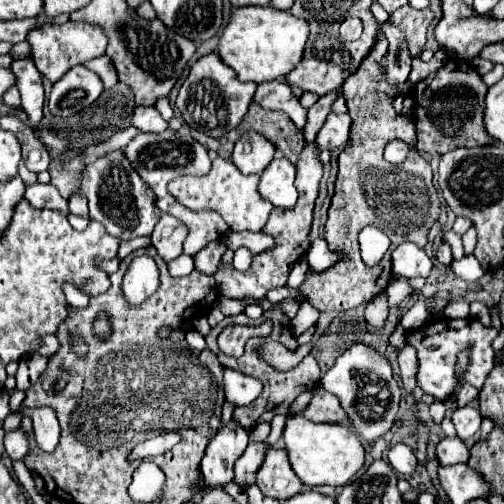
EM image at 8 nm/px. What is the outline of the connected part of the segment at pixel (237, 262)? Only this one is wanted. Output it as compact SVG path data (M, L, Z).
M240 246L238 250L236 250L236 254L234 254L234 260L232 260L232 266L236 268L236 270L246 270L248 266L250 266L250 250L248 248L244 248L244 246Z

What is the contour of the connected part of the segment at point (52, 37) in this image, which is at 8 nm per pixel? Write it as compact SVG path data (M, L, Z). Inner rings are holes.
M72 20L62 26L56 26L56 24L40 26L38 30L32 30L26 40L32 44L32 60L34 60L36 68L50 82L58 82L74 66L100 58L106 52L106 44L108 44L108 38L98 24L72 22Z

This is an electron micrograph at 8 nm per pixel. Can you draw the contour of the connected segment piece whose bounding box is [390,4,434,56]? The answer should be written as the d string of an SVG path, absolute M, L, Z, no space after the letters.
M406 4L390 16L390 22L406 34L410 56L418 56L426 44L426 32L434 22L434 12L430 8L416 10Z

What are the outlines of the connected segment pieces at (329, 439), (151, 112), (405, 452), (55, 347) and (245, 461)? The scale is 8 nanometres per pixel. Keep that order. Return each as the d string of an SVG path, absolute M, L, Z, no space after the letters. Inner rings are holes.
M288 416L282 438L286 442L292 470L306 486L344 486L364 466L366 448L360 436L344 424L316 424L304 416Z
M136 106L132 114L132 126L138 128L140 132L164 132L168 124L162 120L160 112L154 106Z
M397 443L392 446L388 452L388 461L392 467L398 472L408 470L413 473L417 466L417 459L409 446Z
M44 336L42 338L42 348L38 350L38 354L42 354L42 356L52 356L52 354L56 354L58 350L60 350L60 342L58 342L58 338L56 336Z
M260 442L258 444L248 444L244 454L234 464L234 482L242 488L256 484L256 472L262 466L268 448L270 446L266 442L262 442L262 444Z

